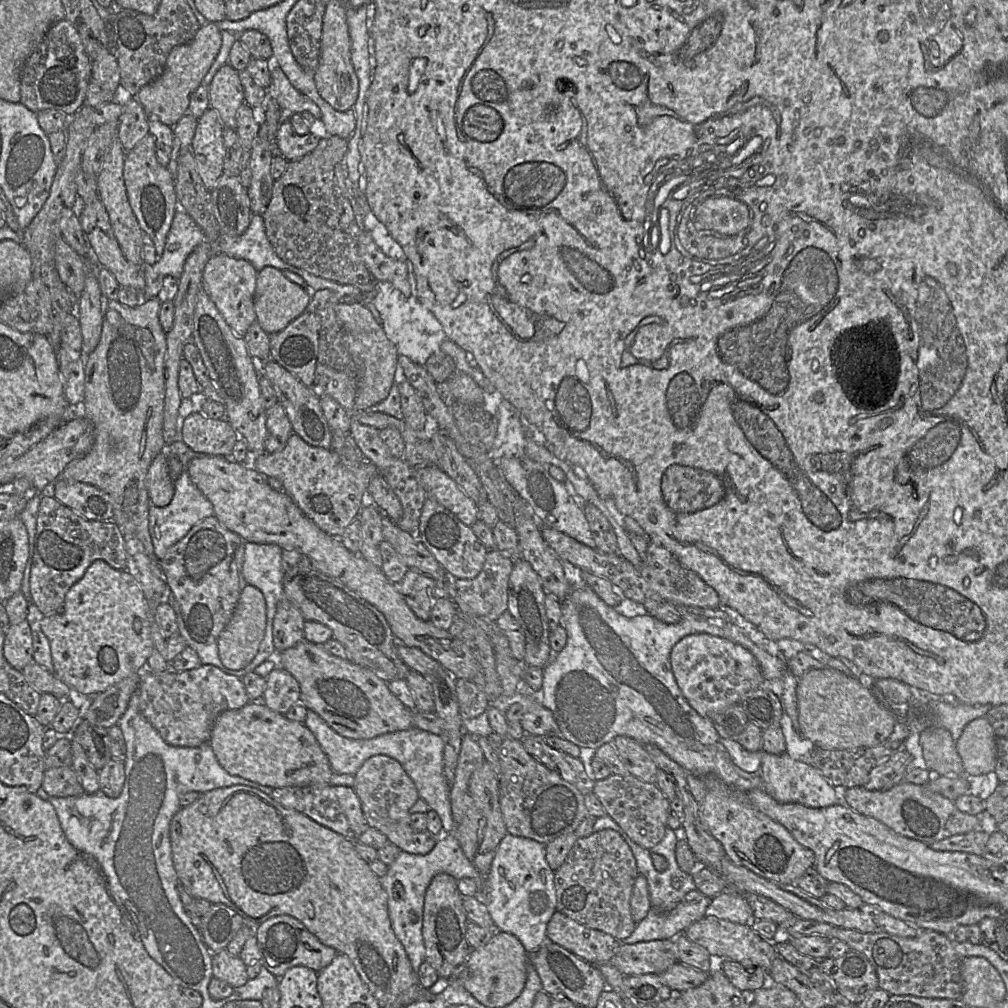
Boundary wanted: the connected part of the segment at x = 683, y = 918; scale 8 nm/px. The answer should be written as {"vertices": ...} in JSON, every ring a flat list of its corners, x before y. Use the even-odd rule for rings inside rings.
{"vertices":[[703,896,698,902,680,902,674,909,662,912,651,907,648,915,637,923,633,933,620,940,621,944,634,944,652,940,675,939,694,922,705,916,712,898]]}

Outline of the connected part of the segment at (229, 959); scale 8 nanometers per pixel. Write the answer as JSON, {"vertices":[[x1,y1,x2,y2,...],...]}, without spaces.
{"vertices":[[225,949,211,953,213,977,226,982,233,988,244,985,249,979,246,965,239,956,233,956]]}

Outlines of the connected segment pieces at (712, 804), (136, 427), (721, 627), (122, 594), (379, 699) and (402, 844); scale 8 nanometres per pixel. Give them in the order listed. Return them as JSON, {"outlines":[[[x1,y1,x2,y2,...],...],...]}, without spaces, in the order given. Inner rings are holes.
{"outlines":[[[708,791,700,803,699,816,704,829,722,844,726,856,738,867,748,868,759,876,784,884,795,884,809,868,814,867,815,855,812,850,797,842,782,824,743,800]],[[152,298,135,307,124,306,118,301,107,303,100,341,94,351,84,358,85,397,82,404,85,416,94,427,94,442,89,452,70,462,58,478,89,483,107,493,112,505,112,521,122,535,134,534,142,542,148,557,158,565,148,528,150,500,144,480,152,461,167,445,163,436,167,340,159,321,161,304,159,298],[132,482,138,489,138,501,133,507,124,508,124,491]],[[570,563,564,564,565,576,570,582,571,591,565,600,561,602,562,618,560,625,564,626,567,632,567,643,563,650,555,654,552,661,548,662,543,668,543,684,541,692,538,695,541,704,552,712,558,726,559,736,580,748,584,748,588,754,593,754,593,752,603,744,612,743,617,736,626,736,636,740,642,745,651,744,656,746,672,760,678,763,687,773,691,773,698,777,702,777,707,774,714,774,726,784,743,792,748,792,753,789,761,789,780,803,799,803,810,808,824,808,836,804,844,804,838,796,838,792,836,792,835,788,817,768,810,764,805,764,801,761,792,759,786,752,780,755,768,753,763,749,758,752,751,752,746,750,737,741,721,737,717,732,713,721,707,717,699,715,683,696,682,691,675,680,670,661,671,651,675,644,687,635,706,633,730,640,731,642,740,641,748,646,749,641,743,636,739,626,722,618,705,617,700,614,694,614,691,610,686,608,683,608,683,617,681,621,676,624,667,624,662,622,649,613,632,618,625,617,617,613,613,607,608,606,601,598,598,597,592,588,584,583,582,579,582,570,579,567,574,567]],[[95,560,89,565,83,576,77,580,65,594,60,611,44,615,41,618,40,627,47,640,51,652,53,673,70,689,75,689,78,692,86,694,87,696,94,697,105,691,110,686,115,685,116,683,133,674,143,674,143,671,146,669,147,659,152,650,152,638,150,632,150,605,146,601,140,585,126,570,117,570,103,560]],[[305,639,299,641,296,645,285,649,284,651,276,654,276,662,278,667,281,667,290,673,298,682,300,687,300,703,303,704,308,710,315,712,319,715,327,725,332,728,339,735,350,739,371,739,385,733,392,733,402,730,408,730,413,727,412,724,412,711,405,707,389,690,387,683,377,677,369,668,352,663,349,660,342,659,335,656,324,649,322,644,315,644]],[[375,755,368,758,354,776,353,790,356,793,361,811,368,828,385,835,389,843,401,851,424,855,436,844,436,838,429,833,416,832,409,825,409,809,419,799,413,781,401,765,386,755]]]}

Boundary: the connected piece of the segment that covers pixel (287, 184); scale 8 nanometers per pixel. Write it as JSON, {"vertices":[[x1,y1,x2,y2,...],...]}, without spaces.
{"vertices":[[326,134,313,151,288,161,282,176,273,183,272,196,262,218,271,245,284,262,315,276,354,286,364,294,372,294,378,281,361,258,357,239,342,230,337,216,339,192,334,168,343,162,347,150,346,139]]}

